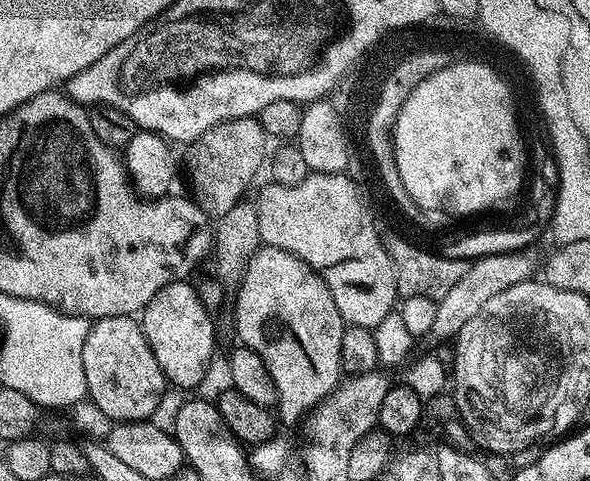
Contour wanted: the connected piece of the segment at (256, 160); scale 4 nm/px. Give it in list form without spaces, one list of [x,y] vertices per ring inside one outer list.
[[[254,116],[231,118],[212,126],[187,145],[182,162],[190,184],[190,197],[209,219],[215,220],[230,212],[241,201],[259,168],[265,163],[268,136]]]

